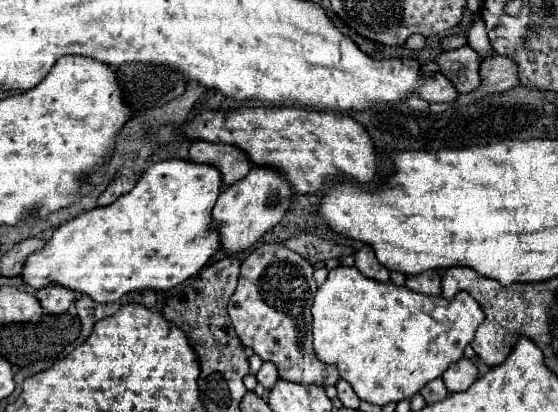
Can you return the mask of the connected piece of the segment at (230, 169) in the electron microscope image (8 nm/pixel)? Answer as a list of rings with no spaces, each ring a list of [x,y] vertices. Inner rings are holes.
[[[193,141],[189,149],[189,159],[195,163],[209,163],[221,169],[225,185],[233,185],[243,179],[253,167],[249,157],[237,145],[211,143],[211,141]]]

